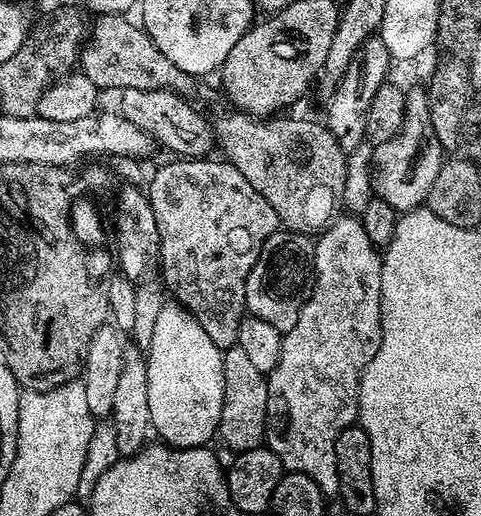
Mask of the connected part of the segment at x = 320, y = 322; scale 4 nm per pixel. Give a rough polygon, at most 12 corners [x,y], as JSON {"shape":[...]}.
{"shape":[[355,215],[267,379],[266,448],[339,496],[337,435],[381,347],[380,250]]}

